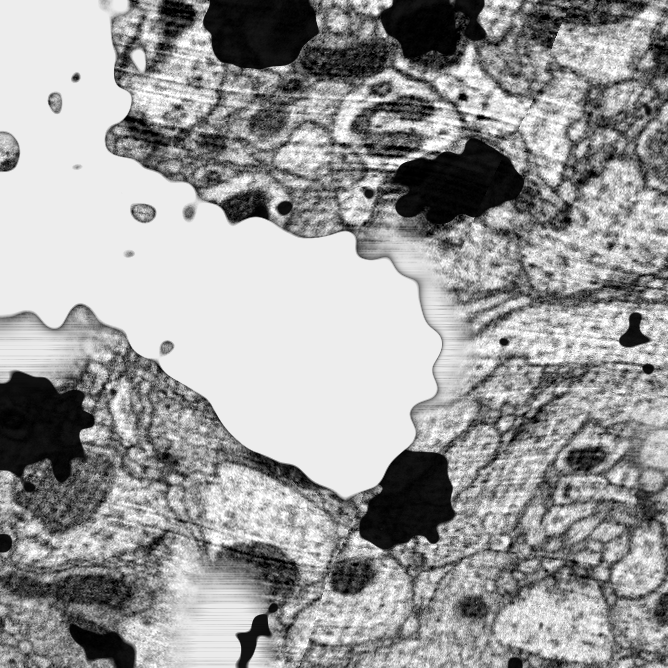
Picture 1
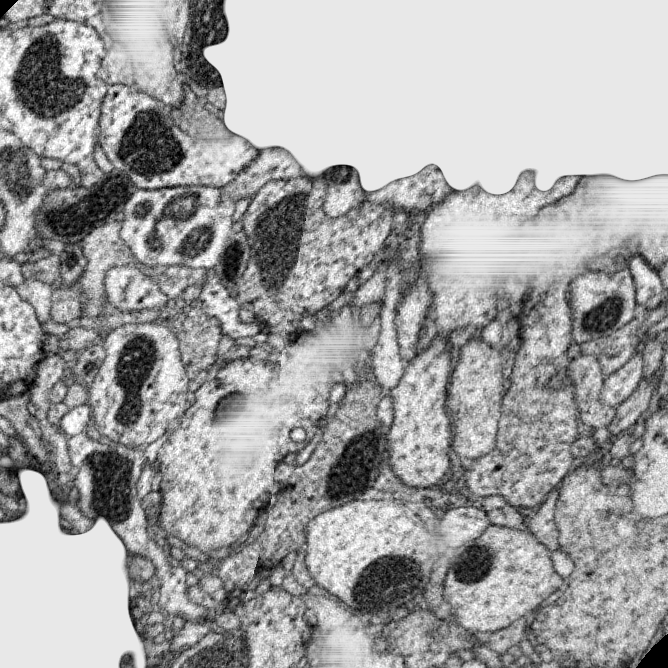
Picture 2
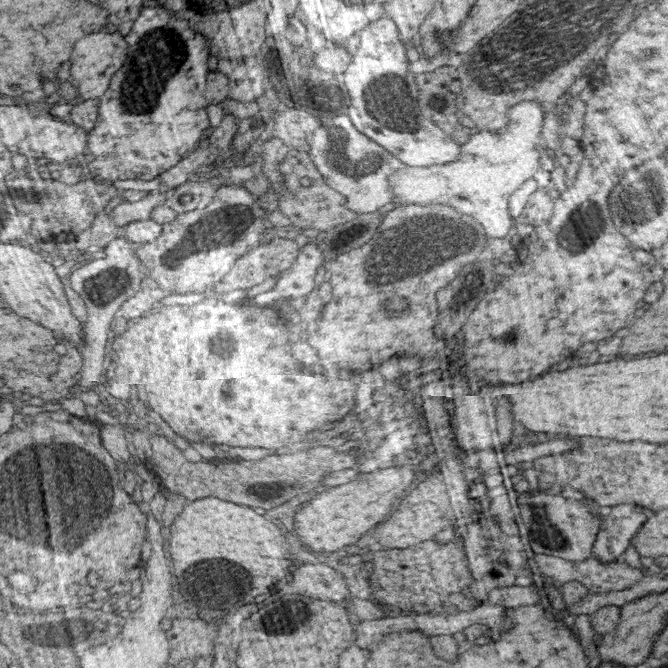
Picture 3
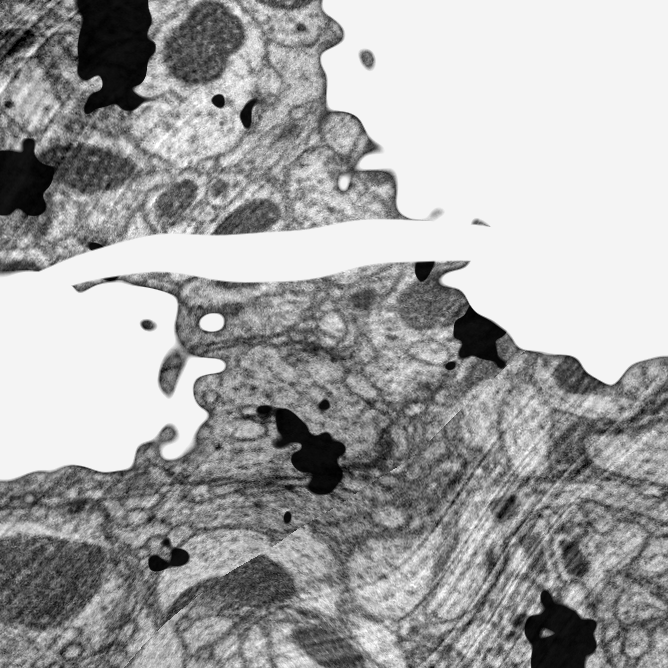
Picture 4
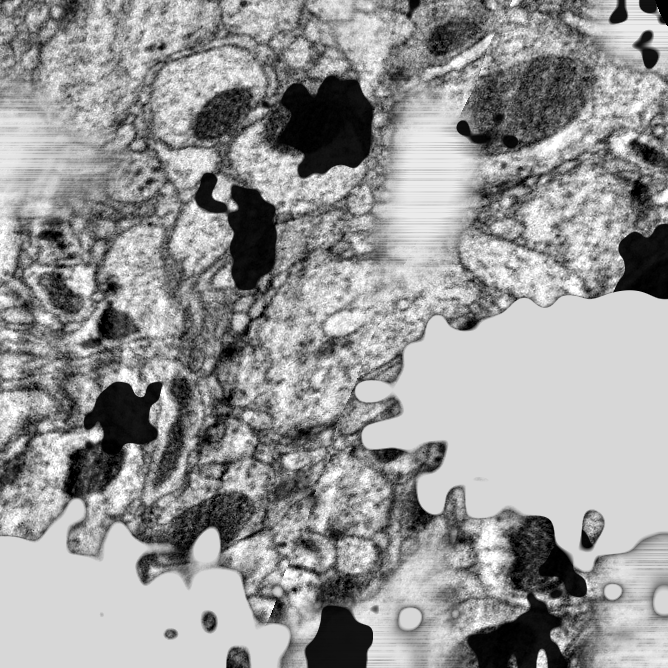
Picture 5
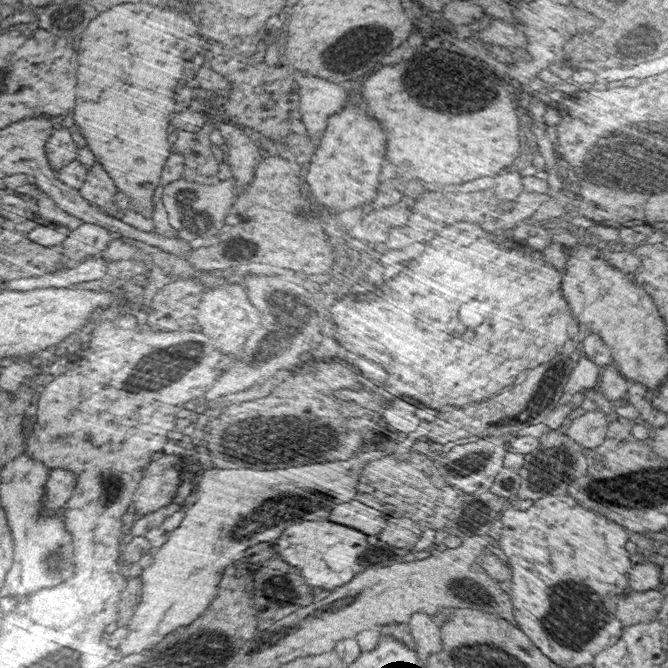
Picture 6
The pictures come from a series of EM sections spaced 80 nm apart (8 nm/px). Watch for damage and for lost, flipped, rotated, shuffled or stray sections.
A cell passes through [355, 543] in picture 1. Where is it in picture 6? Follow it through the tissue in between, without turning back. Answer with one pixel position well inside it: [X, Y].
[316, 96]

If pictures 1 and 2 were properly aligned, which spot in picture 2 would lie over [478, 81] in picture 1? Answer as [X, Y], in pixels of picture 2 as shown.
[204, 154]

